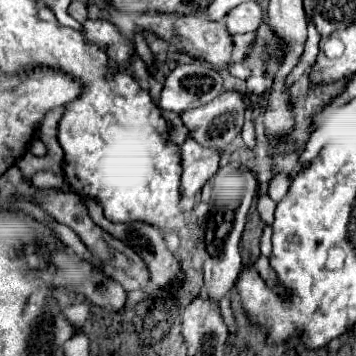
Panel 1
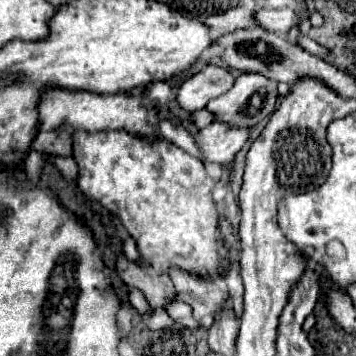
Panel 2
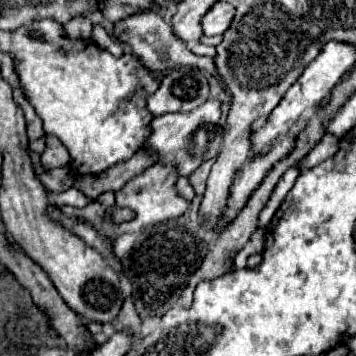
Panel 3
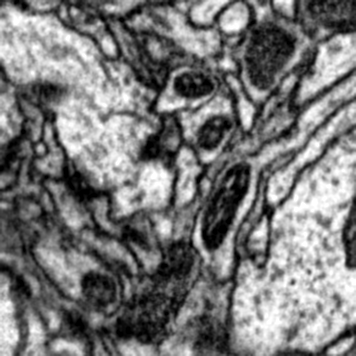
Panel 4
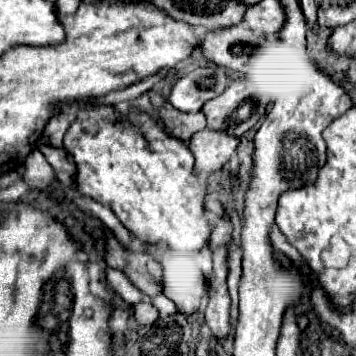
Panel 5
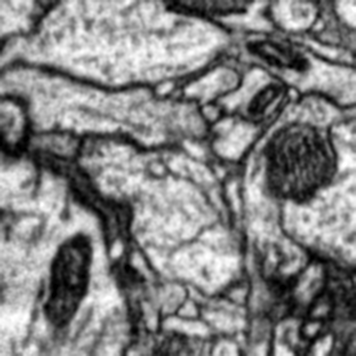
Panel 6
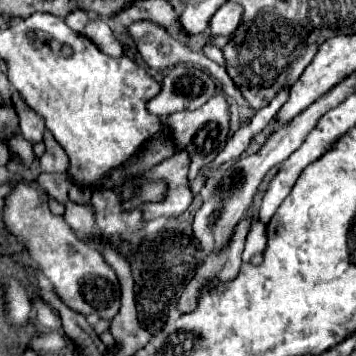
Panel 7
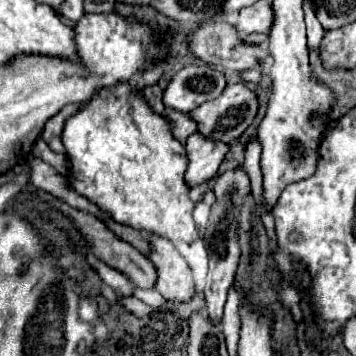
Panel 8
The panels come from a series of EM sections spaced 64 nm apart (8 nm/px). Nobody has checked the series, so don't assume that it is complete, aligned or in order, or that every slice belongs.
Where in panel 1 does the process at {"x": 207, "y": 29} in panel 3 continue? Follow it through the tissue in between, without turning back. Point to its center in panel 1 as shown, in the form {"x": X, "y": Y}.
{"x": 243, "y": 19}

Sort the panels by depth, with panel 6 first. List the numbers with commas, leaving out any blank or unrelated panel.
6, 2, 5, 8, 1, 4, 7, 3

